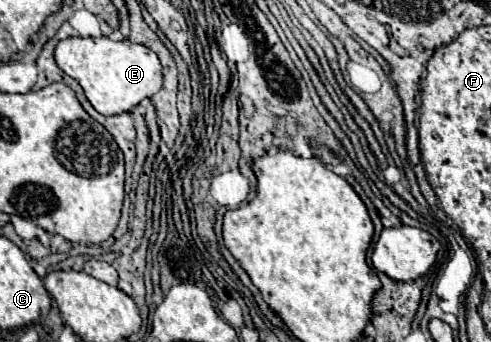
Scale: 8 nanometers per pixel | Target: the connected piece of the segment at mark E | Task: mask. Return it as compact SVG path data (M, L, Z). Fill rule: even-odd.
M68 37L56 45L54 55L58 67L80 83L92 107L102 115L128 113L162 87L162 65L158 55L144 45L112 41L108 37Z

